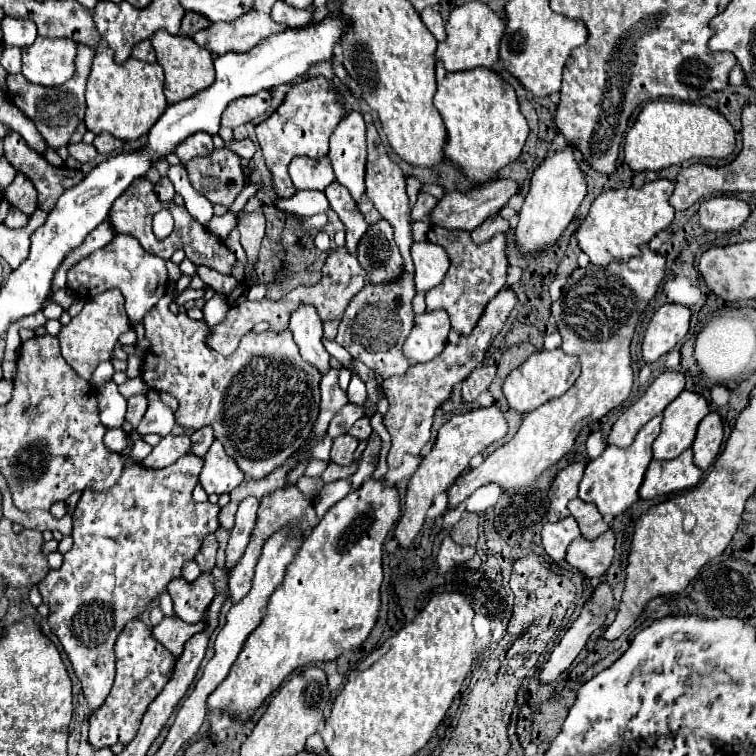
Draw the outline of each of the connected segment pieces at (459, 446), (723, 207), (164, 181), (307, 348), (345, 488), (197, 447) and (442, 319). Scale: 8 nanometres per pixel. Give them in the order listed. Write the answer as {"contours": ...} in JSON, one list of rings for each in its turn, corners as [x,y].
{"contours":[[[[495,403],[489,407],[479,407],[479,409],[455,415],[439,429],[433,449],[425,455],[421,467],[409,479],[405,509],[395,527],[395,539],[403,547],[409,547],[415,535],[419,533],[419,529],[423,527],[423,519],[427,515],[427,509],[433,503],[433,497],[447,491],[447,487],[469,467],[471,457],[475,457],[477,453],[483,453],[491,443],[505,439],[505,435],[507,435],[507,419],[501,407],[497,407]]],[[[711,197],[699,207],[699,225],[705,231],[735,231],[749,217],[749,205],[739,197]]],[[[161,177],[161,181],[155,185],[155,193],[161,201],[173,201],[173,197],[175,197],[173,183],[167,177]]],[[[301,305],[297,311],[293,311],[291,315],[291,323],[289,323],[289,331],[293,333],[293,339],[301,351],[301,357],[317,367],[317,371],[321,375],[325,375],[325,371],[331,369],[329,361],[331,355],[327,353],[327,349],[323,347],[323,323],[317,315],[317,311],[309,305]]],[[[345,477],[345,479],[339,479],[339,481],[333,481],[333,483],[325,485],[325,487],[323,487],[323,491],[319,493],[317,501],[315,501],[317,517],[321,519],[321,517],[327,513],[327,509],[329,509],[331,505],[335,505],[339,499],[343,499],[349,491],[351,491],[351,479],[349,479],[349,477]]],[[[203,427],[203,429],[195,431],[191,435],[191,453],[197,455],[197,457],[203,457],[209,451],[213,441],[215,441],[215,437],[213,437],[213,429],[211,427]]],[[[431,311],[415,315],[415,325],[411,335],[403,343],[403,353],[407,361],[427,363],[441,355],[447,345],[447,335],[451,331],[449,315],[445,311]]]]}

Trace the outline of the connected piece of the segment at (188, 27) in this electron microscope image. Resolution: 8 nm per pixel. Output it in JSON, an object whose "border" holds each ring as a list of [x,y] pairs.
{"border":[[[189,11],[185,17],[183,17],[183,25],[181,25],[181,33],[183,35],[193,35],[193,33],[197,33],[199,29],[205,29],[205,27],[209,27],[211,23],[209,23],[209,19],[205,19],[203,15],[197,15],[197,13],[193,13],[193,11]]]}

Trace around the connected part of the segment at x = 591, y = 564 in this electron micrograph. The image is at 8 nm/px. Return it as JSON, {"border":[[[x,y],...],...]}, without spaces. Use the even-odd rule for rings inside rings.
{"border":[[[607,531],[599,535],[597,539],[589,541],[583,537],[577,537],[567,547],[567,563],[583,571],[589,579],[603,577],[605,571],[611,567],[613,561],[613,549],[615,549],[615,535],[613,531]]]}

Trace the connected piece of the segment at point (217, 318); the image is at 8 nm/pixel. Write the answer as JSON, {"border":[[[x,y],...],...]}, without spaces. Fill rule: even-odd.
{"border":[[[215,293],[215,295],[205,303],[205,307],[203,307],[203,313],[205,313],[203,319],[205,319],[211,327],[215,327],[217,323],[221,323],[221,319],[225,319],[227,311],[229,311],[229,307],[227,307],[227,303],[225,303],[225,295]]]}

